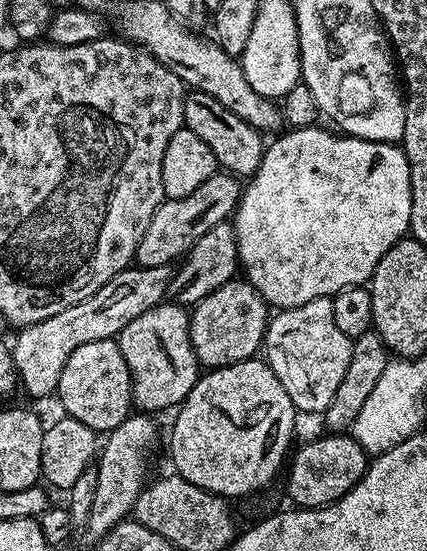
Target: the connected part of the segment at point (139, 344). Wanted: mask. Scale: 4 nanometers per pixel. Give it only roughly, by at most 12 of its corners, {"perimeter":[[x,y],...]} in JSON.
{"perimeter":[[163,302],[116,337],[132,404],[177,409],[200,365],[190,312]]}

